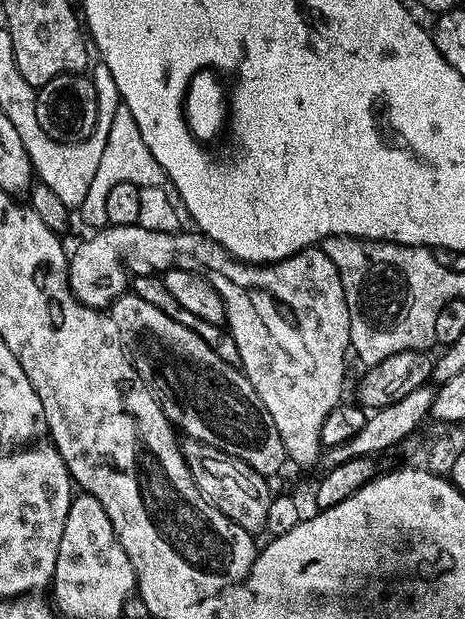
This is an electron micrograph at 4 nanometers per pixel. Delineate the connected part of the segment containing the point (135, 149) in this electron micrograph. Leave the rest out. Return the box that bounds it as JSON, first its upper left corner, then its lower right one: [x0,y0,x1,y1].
[79,105,166,231]

